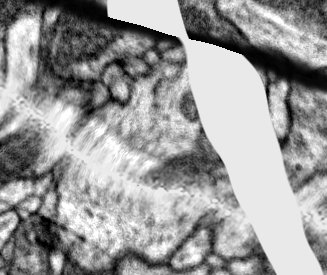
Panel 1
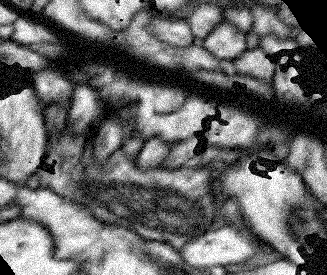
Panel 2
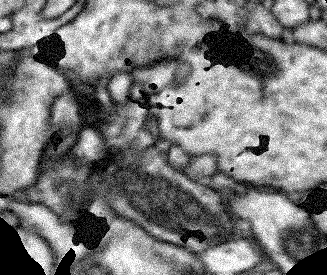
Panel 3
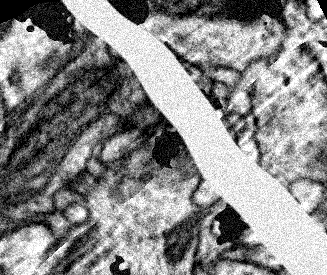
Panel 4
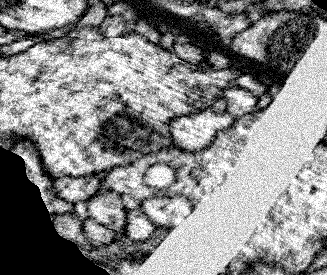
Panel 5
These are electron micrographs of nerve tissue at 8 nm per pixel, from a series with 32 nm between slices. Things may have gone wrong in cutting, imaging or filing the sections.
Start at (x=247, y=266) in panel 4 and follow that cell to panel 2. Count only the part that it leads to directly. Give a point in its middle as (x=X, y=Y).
(x=225, y=43)

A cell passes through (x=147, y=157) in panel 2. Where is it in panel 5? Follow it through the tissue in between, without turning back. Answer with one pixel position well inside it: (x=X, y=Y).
(x=148, y=31)

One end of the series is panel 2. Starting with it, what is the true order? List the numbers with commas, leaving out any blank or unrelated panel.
2, 3, 1, 5, 4

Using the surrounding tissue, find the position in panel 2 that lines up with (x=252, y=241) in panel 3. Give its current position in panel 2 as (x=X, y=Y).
(x=240, y=228)

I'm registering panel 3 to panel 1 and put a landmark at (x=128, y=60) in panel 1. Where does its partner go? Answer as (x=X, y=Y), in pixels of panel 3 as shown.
(x=175, y=161)

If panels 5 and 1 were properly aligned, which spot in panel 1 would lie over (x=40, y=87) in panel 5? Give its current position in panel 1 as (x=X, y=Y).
(x=97, y=212)

